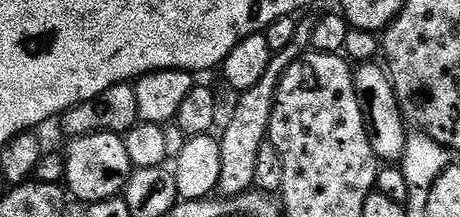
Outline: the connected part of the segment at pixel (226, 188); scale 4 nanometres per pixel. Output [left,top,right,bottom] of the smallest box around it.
[217,17,316,197]

